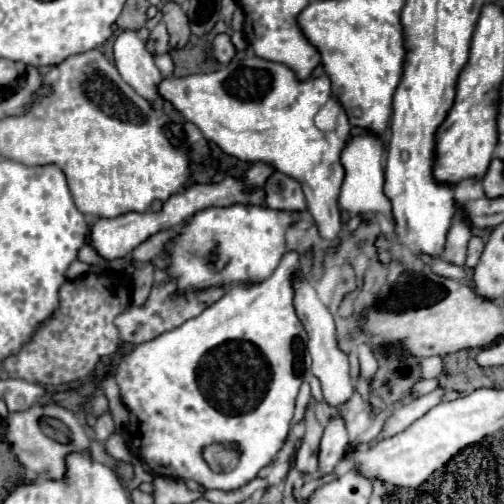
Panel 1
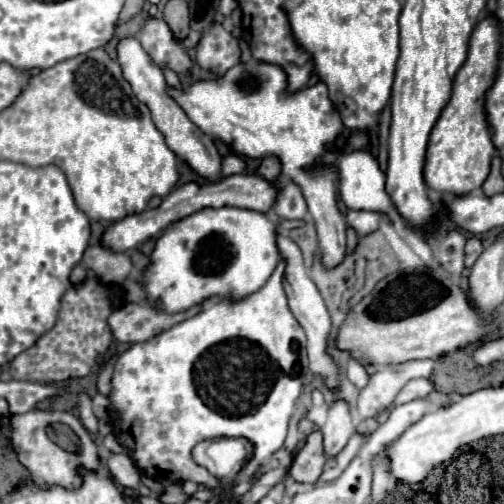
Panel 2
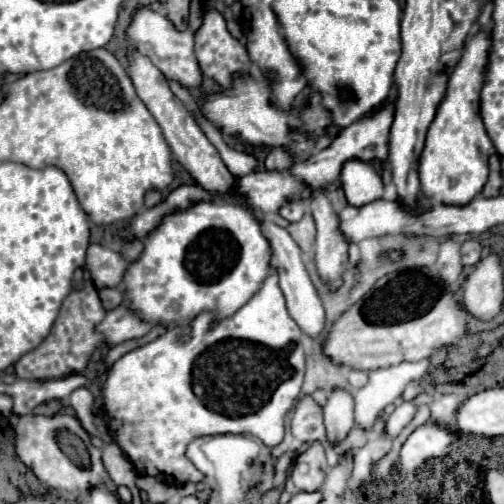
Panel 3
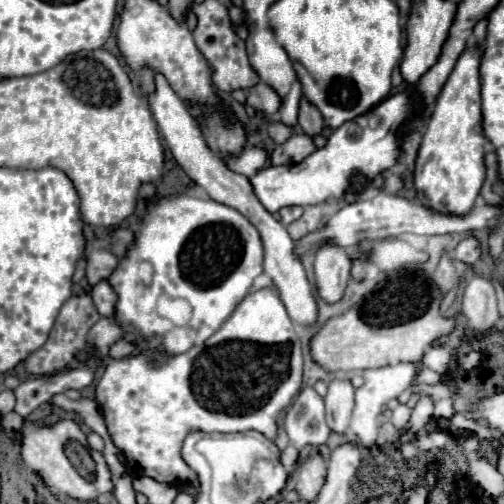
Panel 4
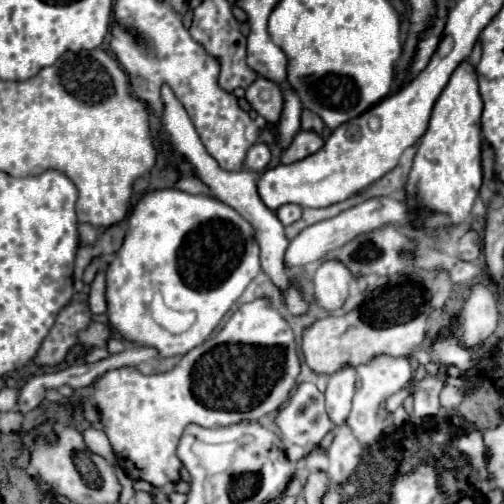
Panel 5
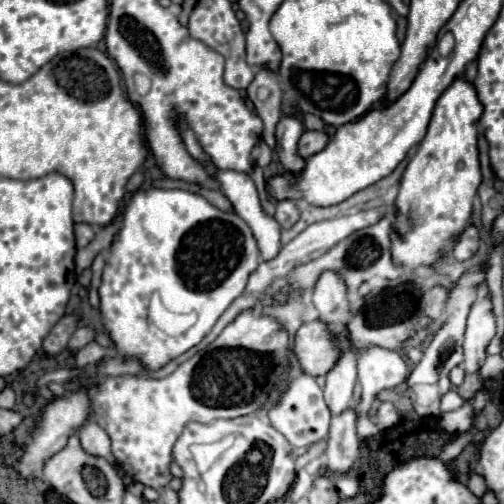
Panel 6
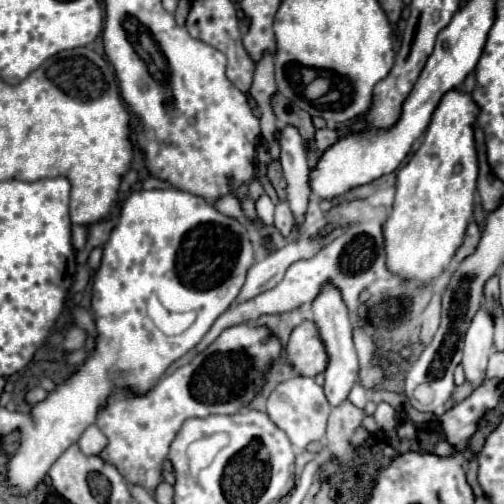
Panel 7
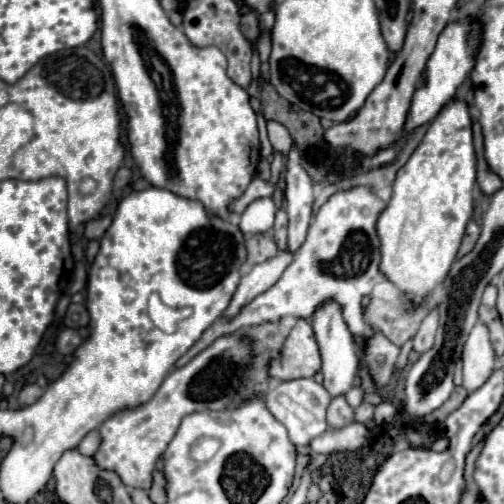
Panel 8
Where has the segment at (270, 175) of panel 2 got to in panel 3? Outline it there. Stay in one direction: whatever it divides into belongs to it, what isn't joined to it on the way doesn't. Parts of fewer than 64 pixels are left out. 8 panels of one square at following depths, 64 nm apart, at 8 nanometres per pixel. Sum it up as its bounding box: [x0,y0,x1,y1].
[264,148,292,170]

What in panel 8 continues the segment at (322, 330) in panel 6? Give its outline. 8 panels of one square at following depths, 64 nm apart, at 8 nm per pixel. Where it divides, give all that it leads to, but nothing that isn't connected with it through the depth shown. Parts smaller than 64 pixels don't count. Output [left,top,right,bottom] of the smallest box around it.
[270,320,322,380]

